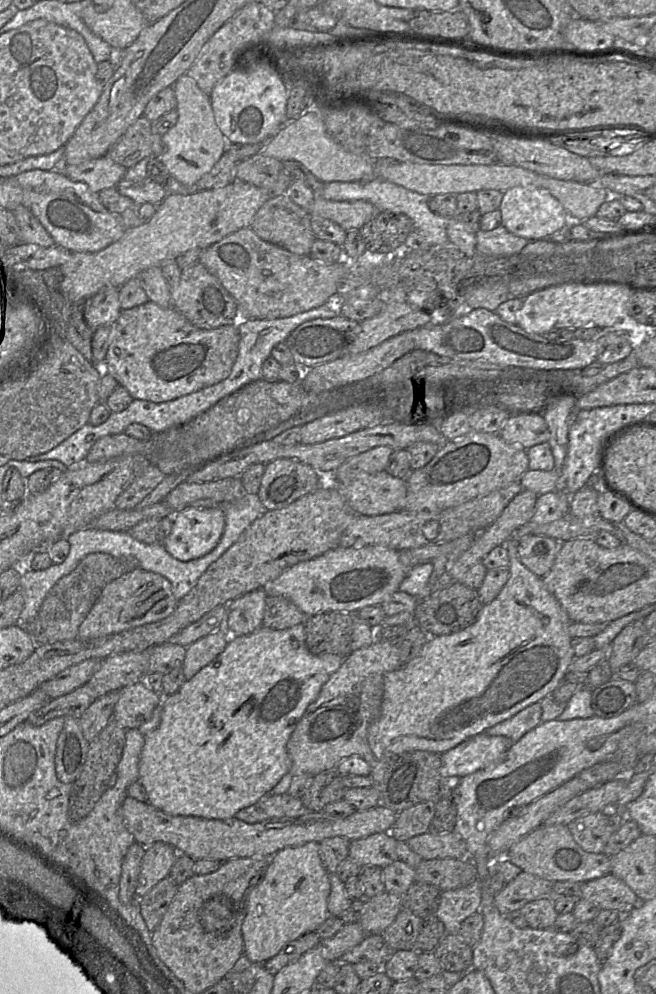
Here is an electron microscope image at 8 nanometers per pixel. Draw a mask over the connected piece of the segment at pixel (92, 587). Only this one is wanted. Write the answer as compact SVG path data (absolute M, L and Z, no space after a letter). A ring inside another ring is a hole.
M107 553L85 556L68 575L61 578L46 595L38 614L27 623L20 623L37 644L77 638L80 625L97 601L102 589L112 580L139 567L134 557L116 558Z

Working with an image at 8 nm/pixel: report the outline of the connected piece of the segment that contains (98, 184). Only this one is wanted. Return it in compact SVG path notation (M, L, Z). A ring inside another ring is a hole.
M103 156L78 165L61 164L57 171L62 171L72 181L84 182L91 191L99 193L118 186L127 168L115 163L108 156Z

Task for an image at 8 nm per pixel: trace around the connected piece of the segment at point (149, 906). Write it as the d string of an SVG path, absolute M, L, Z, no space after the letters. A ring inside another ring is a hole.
M169 876L158 882L145 896L138 898L142 916L152 931L162 921L179 885Z

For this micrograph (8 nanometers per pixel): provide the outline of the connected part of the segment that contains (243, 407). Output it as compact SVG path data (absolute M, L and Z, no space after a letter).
M254 381L218 401L210 409L189 422L153 434L147 441L140 441L125 433L100 438L86 456L85 462L104 462L121 456L134 458L134 479L118 496L115 508L130 510L148 507L164 501L166 496L198 467L241 447L267 428L274 428L295 414L318 406L334 393L307 392L301 382Z

